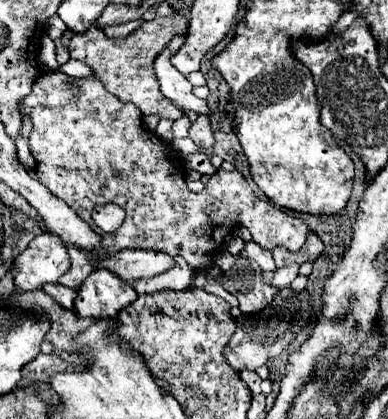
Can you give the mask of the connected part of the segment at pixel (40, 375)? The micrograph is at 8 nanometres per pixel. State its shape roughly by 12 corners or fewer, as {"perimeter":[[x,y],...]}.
{"perimeter":[[39,354],[23,366],[19,386],[49,382],[57,372],[75,368],[57,354]]}

